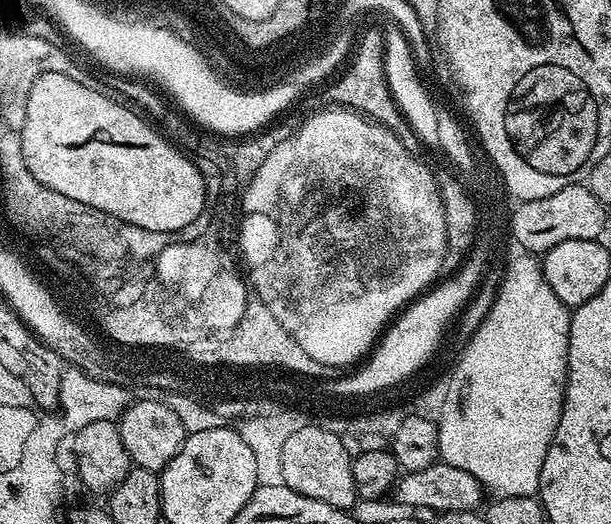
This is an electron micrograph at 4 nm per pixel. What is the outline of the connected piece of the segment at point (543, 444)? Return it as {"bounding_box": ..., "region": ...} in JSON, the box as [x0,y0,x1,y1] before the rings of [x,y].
{"bounding_box":[439,255,572,498],"region":[[[520,255],[508,265],[500,290],[495,290],[496,308],[487,325],[464,355],[459,372],[452,381],[451,392],[444,408],[441,433],[444,452],[439,460],[450,467],[460,467],[478,479],[493,498],[510,495],[534,497],[540,491],[542,463],[554,439],[560,412],[564,406],[564,386],[568,384],[568,340],[572,314],[550,291],[541,262],[532,255]]]}

